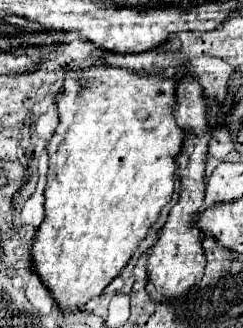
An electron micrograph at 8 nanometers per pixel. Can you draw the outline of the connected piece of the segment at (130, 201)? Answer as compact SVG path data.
M92 65L88 69L70 67L70 69L64 71L64 83L62 83L62 87L56 95L60 123L54 131L54 137L48 143L50 167L48 167L48 175L46 175L48 181L46 181L46 189L44 189L46 217L44 217L42 225L38 227L36 241L34 241L34 247L32 247L32 269L38 275L38 279L42 281L42 285L54 297L54 303L58 305L58 309L76 311L80 305L88 303L92 297L102 295L104 287L120 273L120 269L128 263L128 259L132 257L138 243L146 237L146 233L150 231L150 225L158 219L162 207L172 199L174 175L176 175L176 169L178 169L176 155L180 153L182 143L188 135L188 131L178 127L178 123L174 121L174 115L172 115L172 109L174 109L174 103L176 103L176 87L178 87L176 77L164 79L160 73L138 73L138 71L132 71L132 69L110 67L110 65Z

